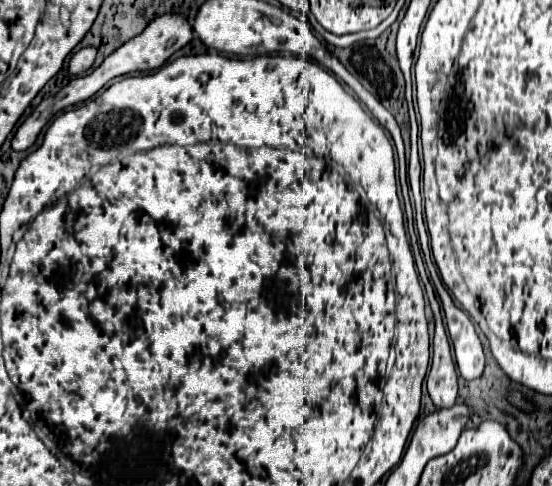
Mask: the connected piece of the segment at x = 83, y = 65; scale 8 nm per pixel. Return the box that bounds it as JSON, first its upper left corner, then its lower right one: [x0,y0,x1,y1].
[69,48,97,74]

